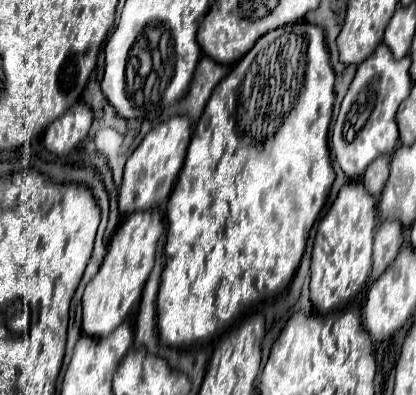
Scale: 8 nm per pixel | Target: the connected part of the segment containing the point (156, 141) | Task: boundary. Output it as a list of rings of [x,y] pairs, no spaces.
[[[175,116],[159,124],[143,138],[143,142],[135,148],[135,152],[129,156],[125,164],[123,182],[119,186],[119,212],[121,214],[131,214],[143,208],[153,208],[169,198],[171,188],[175,186],[175,180],[183,166],[189,140],[191,140],[191,122],[185,116]]]

